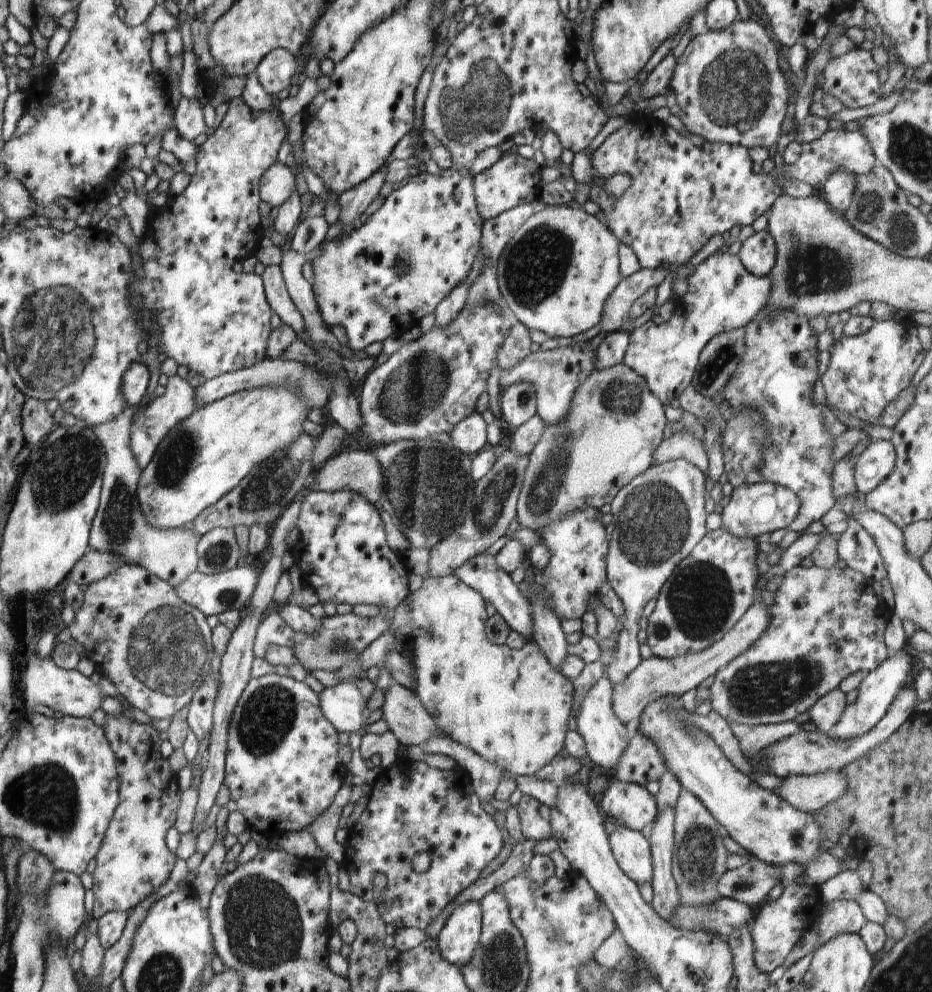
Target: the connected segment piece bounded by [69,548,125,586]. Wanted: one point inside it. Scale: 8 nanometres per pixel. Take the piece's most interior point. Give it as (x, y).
(94, 566)

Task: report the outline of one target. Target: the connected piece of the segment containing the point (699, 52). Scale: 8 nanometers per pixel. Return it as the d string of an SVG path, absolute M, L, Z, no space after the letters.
M736 19L734 24L725 30L714 31L705 30L703 33L696 37L692 37L692 41L688 44L684 54L677 59L677 66L673 73L673 78L670 82L669 87L674 90L674 96L678 101L680 107L680 120L686 126L686 130L692 135L704 138L712 144L725 144L725 145L741 145L745 148L751 149L756 147L764 147L768 150L772 145L778 144L781 134L781 126L787 113L787 107L789 103L788 84L786 84L786 78L784 78L780 70L780 60L778 60L778 50L774 45L774 42L768 36L764 27L754 20L738 20Z

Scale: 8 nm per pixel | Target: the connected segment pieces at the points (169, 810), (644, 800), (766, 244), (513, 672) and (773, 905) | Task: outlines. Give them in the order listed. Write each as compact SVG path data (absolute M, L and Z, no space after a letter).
M124 714L122 716L107 715L106 718L106 726L104 726L103 730L108 730L108 738L112 738L112 746L116 746L116 754L120 754L120 774L124 774L124 806L120 806L120 810L116 810L116 822L112 822L112 830L108 830L108 838L104 838L104 850L100 850L100 858L95 858L96 868L94 868L94 874L92 874L94 885L90 893L92 914L96 919L100 919L113 911L130 911L131 909L135 909L140 902L151 897L157 889L160 889L169 881L170 874L178 859L176 854L168 849L166 835L170 828L175 826L181 793L178 788L178 782L176 781L177 775L172 771L169 760L161 756L161 743L163 741L155 736L156 730L150 724L132 722Z
M614 781L597 801L609 821L620 820L637 832L651 827L658 814L656 800L644 785Z
M762 230L752 234L742 243L738 256L743 269L753 276L762 278L762 276L770 275L776 263L776 254L774 238L767 230Z
M427 576L422 586L416 592L410 593L410 596L395 609L395 618L402 618L400 622L406 622L410 628L410 634L412 634L412 639L408 640L408 650L410 650L408 657L416 674L414 695L422 702L422 706L432 714L434 722L438 724L438 728L444 732L445 736L452 738L466 748L472 748L484 760L494 762L496 771L502 768L502 770L518 776L535 775L559 755L559 752L564 748L566 734L569 731L568 720L572 713L573 682L552 668L538 644L533 640L528 641L519 650L512 650L507 645L496 645L489 642L486 639L486 622L489 617L482 594L478 594L476 590L472 590L470 586L455 576L446 576L441 579Z
M795 881L786 886L778 900L769 901L752 920L752 940L754 940L754 964L760 972L771 974L781 966L796 943L817 922L825 903L819 886L801 884Z

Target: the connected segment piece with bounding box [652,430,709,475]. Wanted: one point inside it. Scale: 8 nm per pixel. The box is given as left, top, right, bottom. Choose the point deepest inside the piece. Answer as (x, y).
(685, 445)

